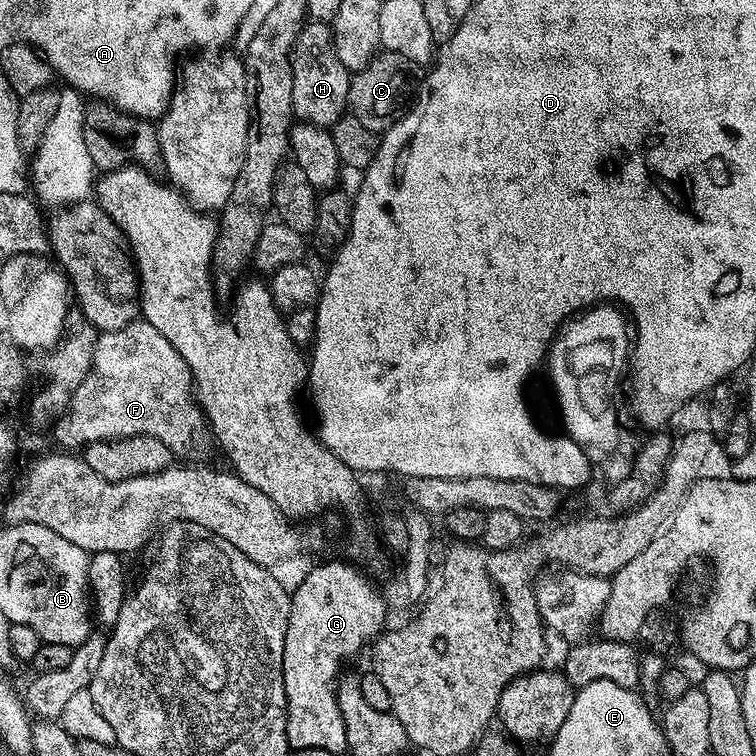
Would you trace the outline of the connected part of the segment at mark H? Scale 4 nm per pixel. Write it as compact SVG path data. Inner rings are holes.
M312 20L305 23L296 34L292 54L293 68L293 114L297 121L331 129L349 111L348 91L350 73L338 62L336 49L332 46L332 29L325 21Z

